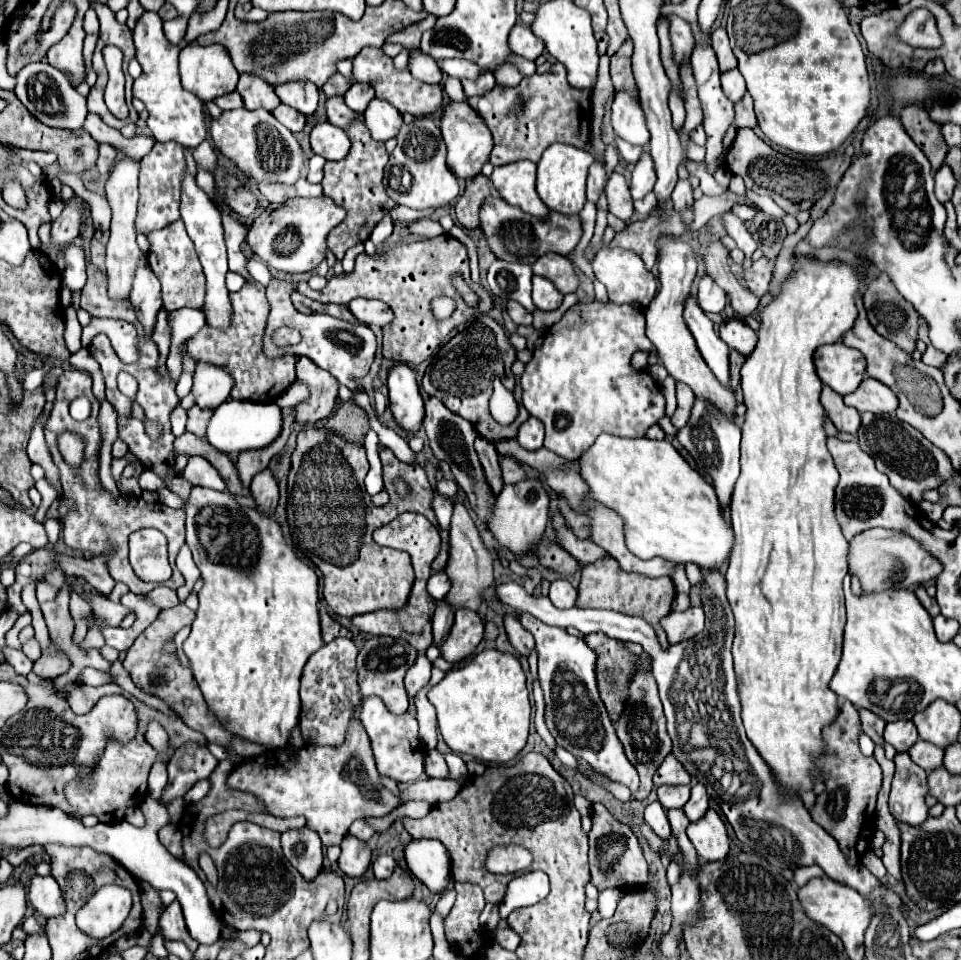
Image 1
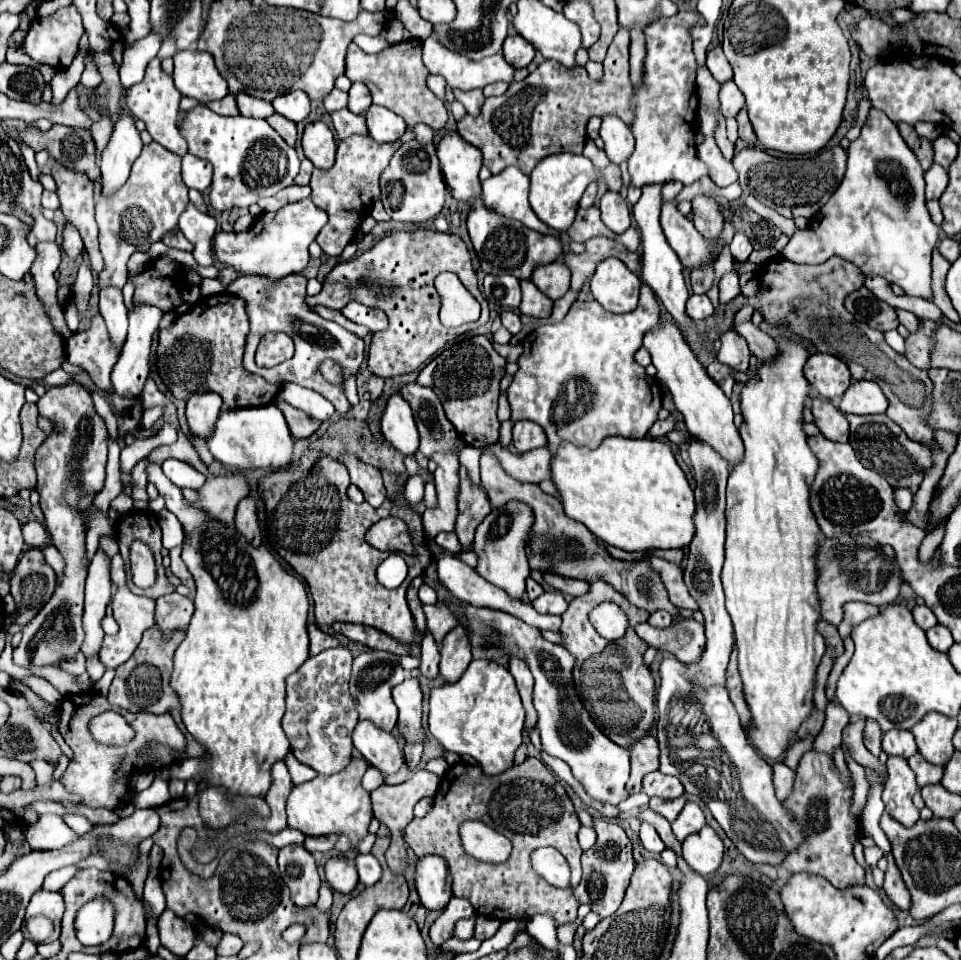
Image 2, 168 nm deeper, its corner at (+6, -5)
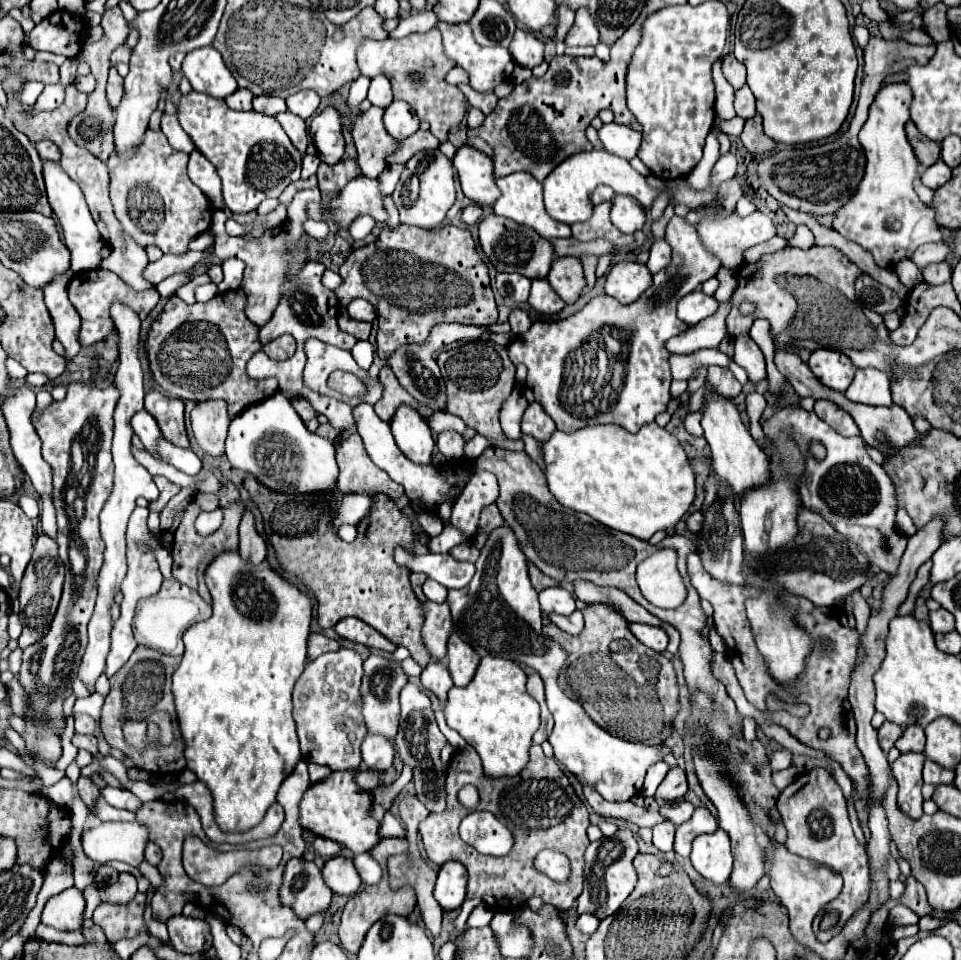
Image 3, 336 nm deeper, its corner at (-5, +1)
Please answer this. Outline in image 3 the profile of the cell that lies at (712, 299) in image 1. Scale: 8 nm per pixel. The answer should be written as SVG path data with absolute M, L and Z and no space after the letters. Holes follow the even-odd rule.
M692 291L678 303L678 317L686 325L696 325L702 319L714 315L718 309L718 301L714 297L704 295L702 291Z

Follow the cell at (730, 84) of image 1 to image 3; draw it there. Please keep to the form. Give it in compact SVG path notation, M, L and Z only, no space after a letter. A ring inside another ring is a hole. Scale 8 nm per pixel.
M742 87L736 91L736 113L742 117L742 119L750 119L756 115L756 105L754 105L754 95L748 87Z

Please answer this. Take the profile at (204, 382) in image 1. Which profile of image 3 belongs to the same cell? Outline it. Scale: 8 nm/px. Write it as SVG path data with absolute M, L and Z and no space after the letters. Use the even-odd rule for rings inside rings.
M222 399L198 403L190 415L190 421L200 449L210 457L222 457L230 425L226 403Z

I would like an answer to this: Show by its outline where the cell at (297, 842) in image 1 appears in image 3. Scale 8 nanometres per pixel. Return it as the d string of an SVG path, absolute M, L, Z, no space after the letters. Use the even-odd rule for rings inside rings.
M302 859L288 861L280 895L282 905L290 905L300 919L328 911L332 899L332 891L322 881L320 869Z

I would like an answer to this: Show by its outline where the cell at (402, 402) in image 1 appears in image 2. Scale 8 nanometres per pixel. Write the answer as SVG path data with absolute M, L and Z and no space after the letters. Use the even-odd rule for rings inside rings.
M399 391L387 399L387 407L381 419L381 433L403 455L413 455L419 447L419 433L411 405Z

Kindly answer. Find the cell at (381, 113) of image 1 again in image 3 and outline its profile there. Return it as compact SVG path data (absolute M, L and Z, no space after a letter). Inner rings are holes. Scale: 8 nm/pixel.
M392 101L392 105L386 107L386 113L384 113L384 125L394 139L402 141L418 131L420 121L414 109L406 105L406 101Z

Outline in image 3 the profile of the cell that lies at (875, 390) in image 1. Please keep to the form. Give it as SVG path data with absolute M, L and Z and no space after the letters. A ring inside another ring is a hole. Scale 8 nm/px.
M856 369L852 385L844 395L854 403L864 405L892 405L890 379L880 369Z

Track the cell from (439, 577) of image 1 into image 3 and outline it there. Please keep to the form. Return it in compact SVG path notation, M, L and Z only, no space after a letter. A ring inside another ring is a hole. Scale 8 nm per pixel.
M426 579L426 583L424 583L422 589L424 589L424 595L426 595L430 601L434 601L434 603L444 603L444 601L446 601L448 589L442 587L440 583L436 583L436 581L432 581L432 579Z

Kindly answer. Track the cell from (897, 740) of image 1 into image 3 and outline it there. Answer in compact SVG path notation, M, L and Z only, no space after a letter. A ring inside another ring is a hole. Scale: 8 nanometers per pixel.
M910 725L910 727L904 729L902 737L896 741L896 747L900 749L900 753L910 753L910 751L922 753L924 751L924 743L926 743L924 729L920 725Z

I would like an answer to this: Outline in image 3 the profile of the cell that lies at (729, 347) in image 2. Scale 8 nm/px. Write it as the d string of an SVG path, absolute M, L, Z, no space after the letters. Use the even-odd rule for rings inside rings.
M738 337L736 339L736 351L734 361L742 365L748 371L748 377L752 383L758 383L766 377L766 363L760 347L752 341L752 337Z

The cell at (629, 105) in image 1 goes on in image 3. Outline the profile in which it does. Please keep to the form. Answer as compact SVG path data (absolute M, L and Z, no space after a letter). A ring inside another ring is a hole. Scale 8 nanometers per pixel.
M608 123L598 129L598 139L608 153L614 153L624 159L632 159L638 153L642 135L630 127L624 127L618 123Z

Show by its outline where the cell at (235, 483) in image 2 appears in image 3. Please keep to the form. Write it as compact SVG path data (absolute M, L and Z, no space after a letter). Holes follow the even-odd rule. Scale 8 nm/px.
M190 503L186 507L186 513L182 517L182 523L178 525L176 533L174 533L174 543L172 543L172 557L174 557L174 565L172 565L172 575L174 579L182 581L184 585L196 589L200 593L200 597L206 601L206 603L212 603L210 599L210 591L204 583L204 571L206 571L206 565L210 565L210 561L214 561L214 557L218 557L218 553L224 553L224 551L238 551L238 525L240 525L240 519L242 519L242 509L238 505L228 505L222 509L224 511L224 523L222 527L208 535L208 537L202 537L200 533L196 533L194 529L194 519L198 517L200 509Z

